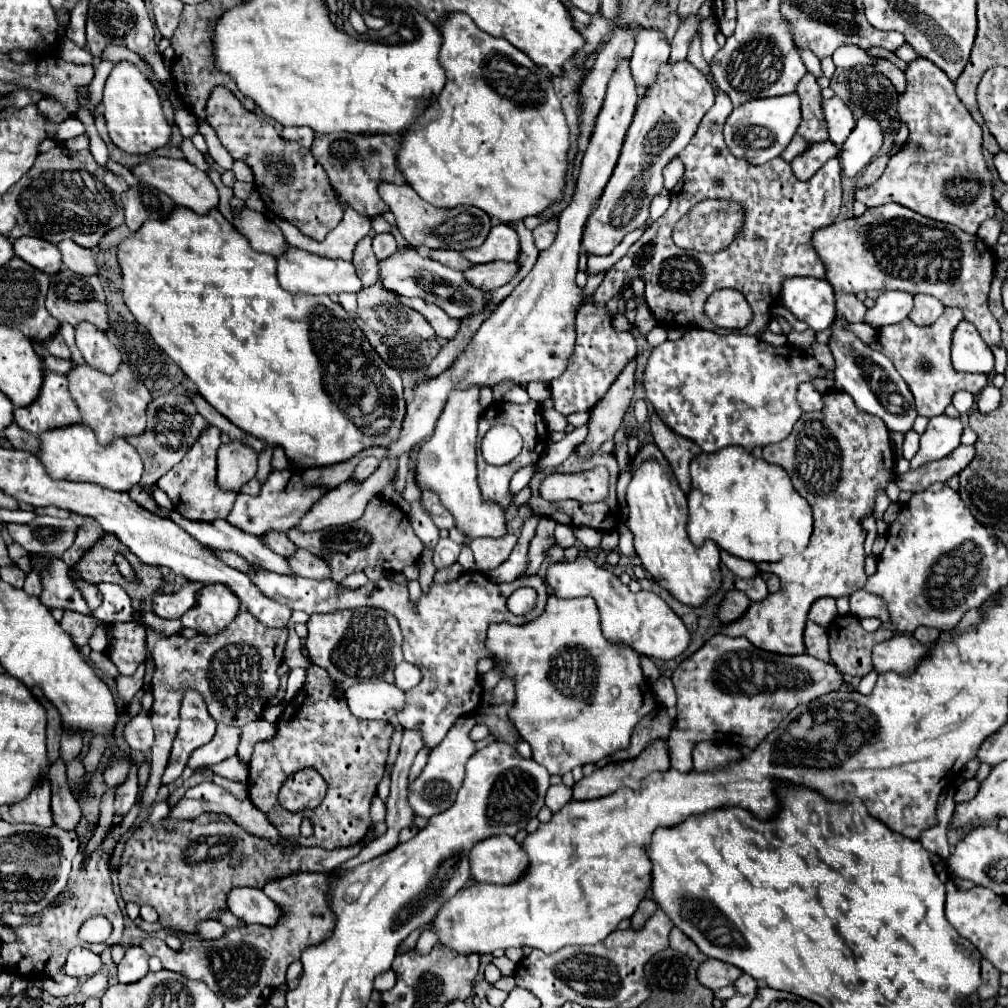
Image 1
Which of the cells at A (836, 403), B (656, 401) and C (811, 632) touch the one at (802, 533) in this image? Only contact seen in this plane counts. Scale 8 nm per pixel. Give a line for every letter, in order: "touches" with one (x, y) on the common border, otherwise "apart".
A: touches (804, 499)
B: touches (727, 448)
C: apart

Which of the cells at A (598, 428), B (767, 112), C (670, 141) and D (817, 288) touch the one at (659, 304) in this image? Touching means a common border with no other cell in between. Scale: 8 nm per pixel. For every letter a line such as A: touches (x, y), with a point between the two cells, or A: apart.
A: apart
B: touches (732, 153)
C: touches (699, 123)
D: touches (795, 277)

